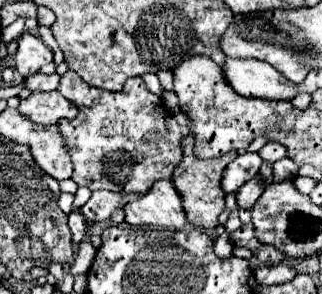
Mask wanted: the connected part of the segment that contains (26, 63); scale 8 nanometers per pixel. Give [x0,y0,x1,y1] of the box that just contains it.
[17,33,53,77]

